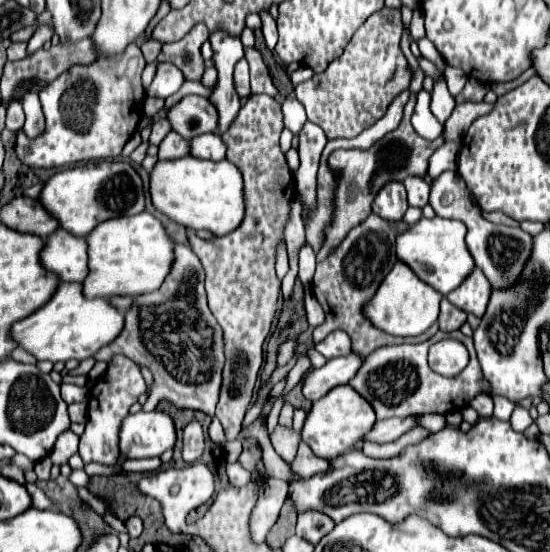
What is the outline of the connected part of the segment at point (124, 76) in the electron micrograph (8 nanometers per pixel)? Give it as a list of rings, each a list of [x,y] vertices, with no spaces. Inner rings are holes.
[[[134,44],[134,58],[102,58],[92,64],[72,64],[40,92],[40,104],[46,114],[46,132],[34,140],[18,134],[18,158],[34,168],[118,158],[124,144],[138,130],[144,114],[146,90],[140,78],[144,66],[146,60],[138,44]]]

